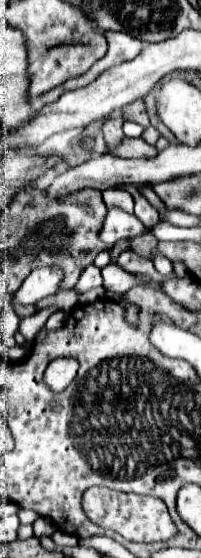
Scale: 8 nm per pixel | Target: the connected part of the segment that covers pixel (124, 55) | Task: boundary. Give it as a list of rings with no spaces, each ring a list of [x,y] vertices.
[[[106,32],[108,36],[108,54],[98,60],[82,78],[74,78],[74,80],[68,80],[68,84],[64,86],[66,90],[74,90],[74,88],[80,88],[80,86],[86,86],[90,84],[92,80],[96,80],[106,68],[110,66],[116,66],[124,60],[130,60],[134,58],[140,50],[142,50],[142,42],[128,36],[128,34],[118,34],[118,32]]]

